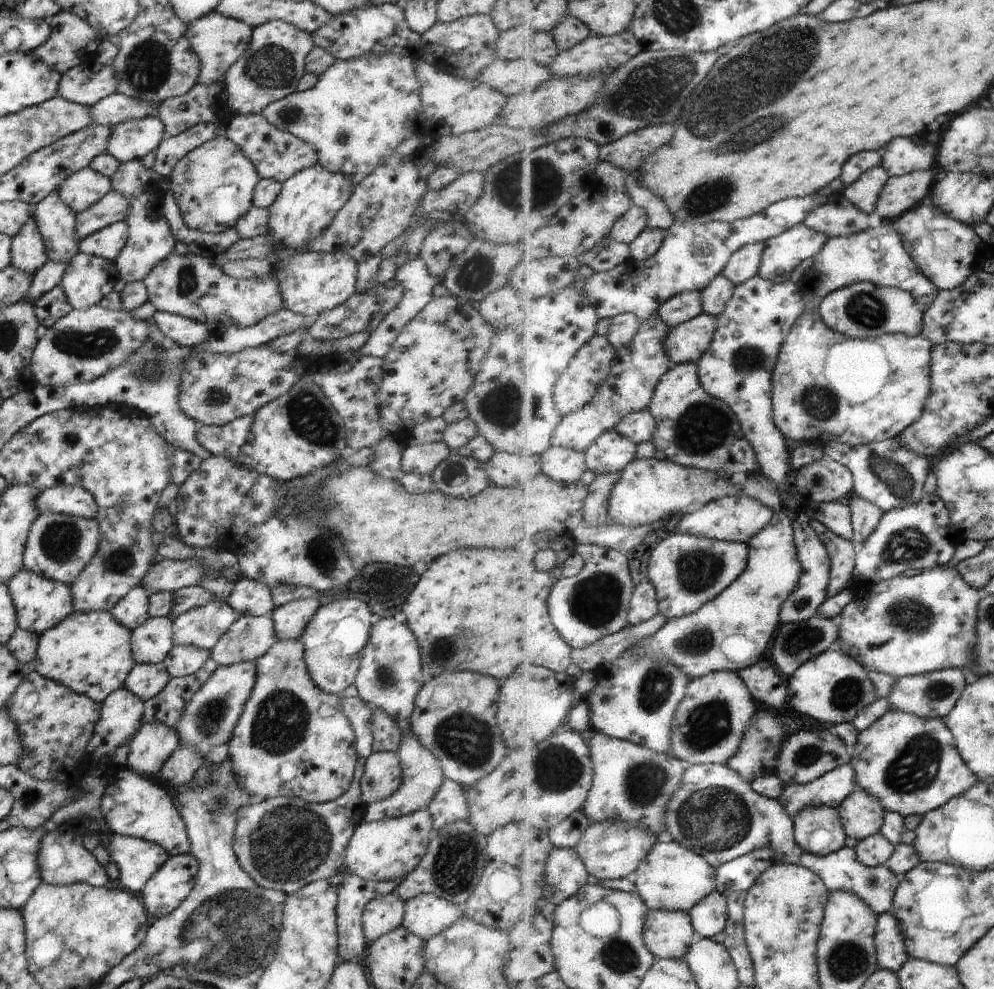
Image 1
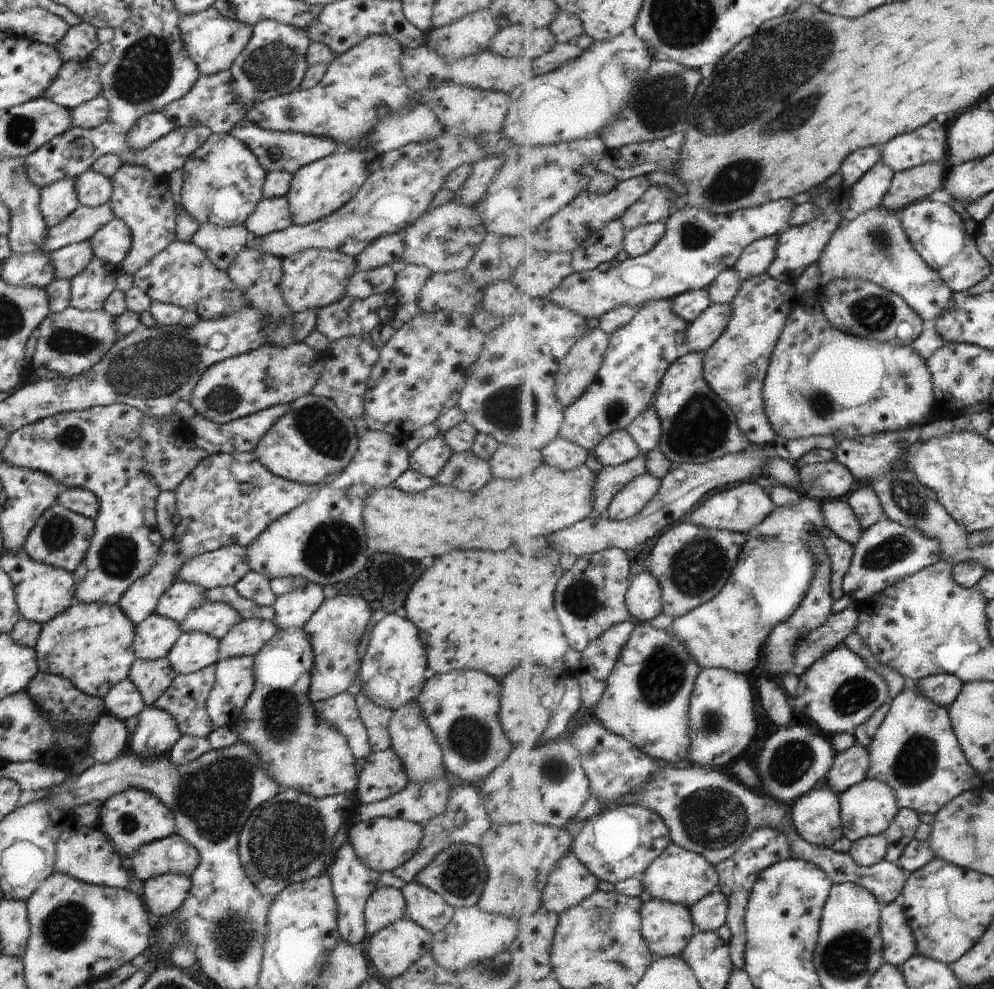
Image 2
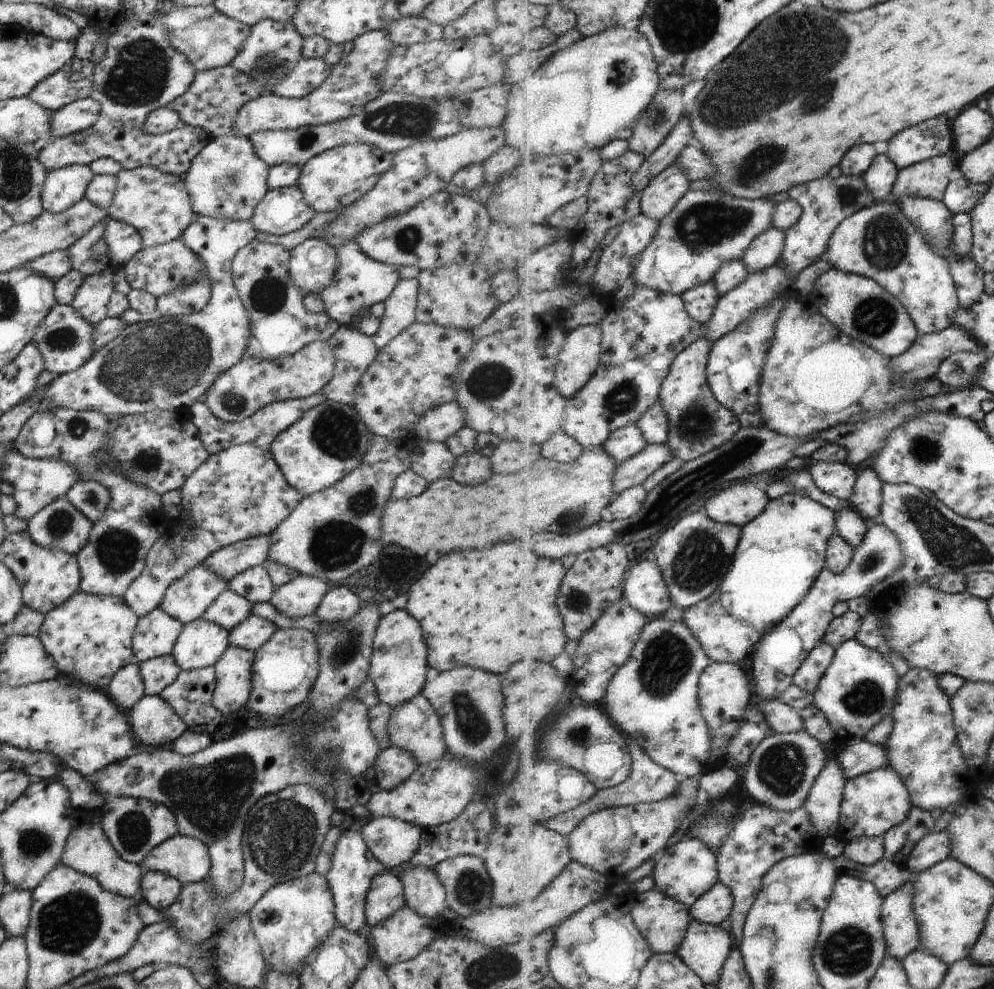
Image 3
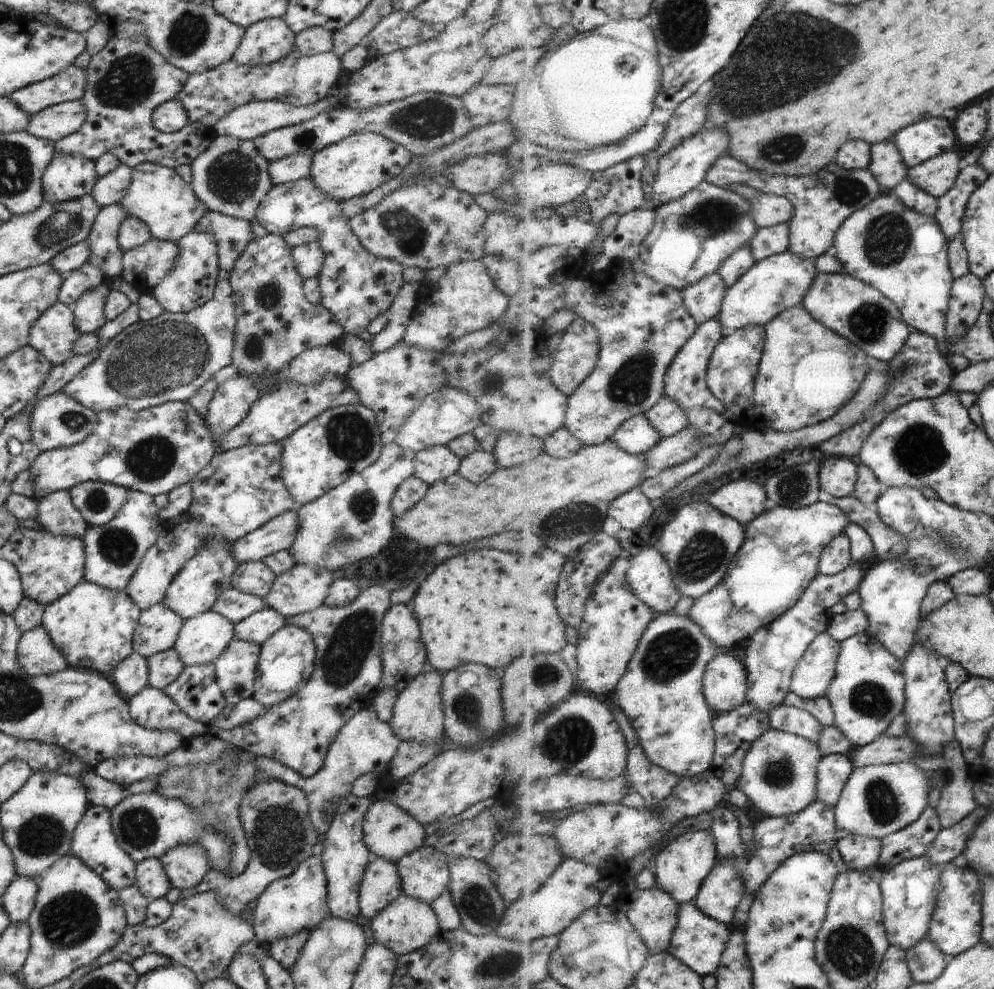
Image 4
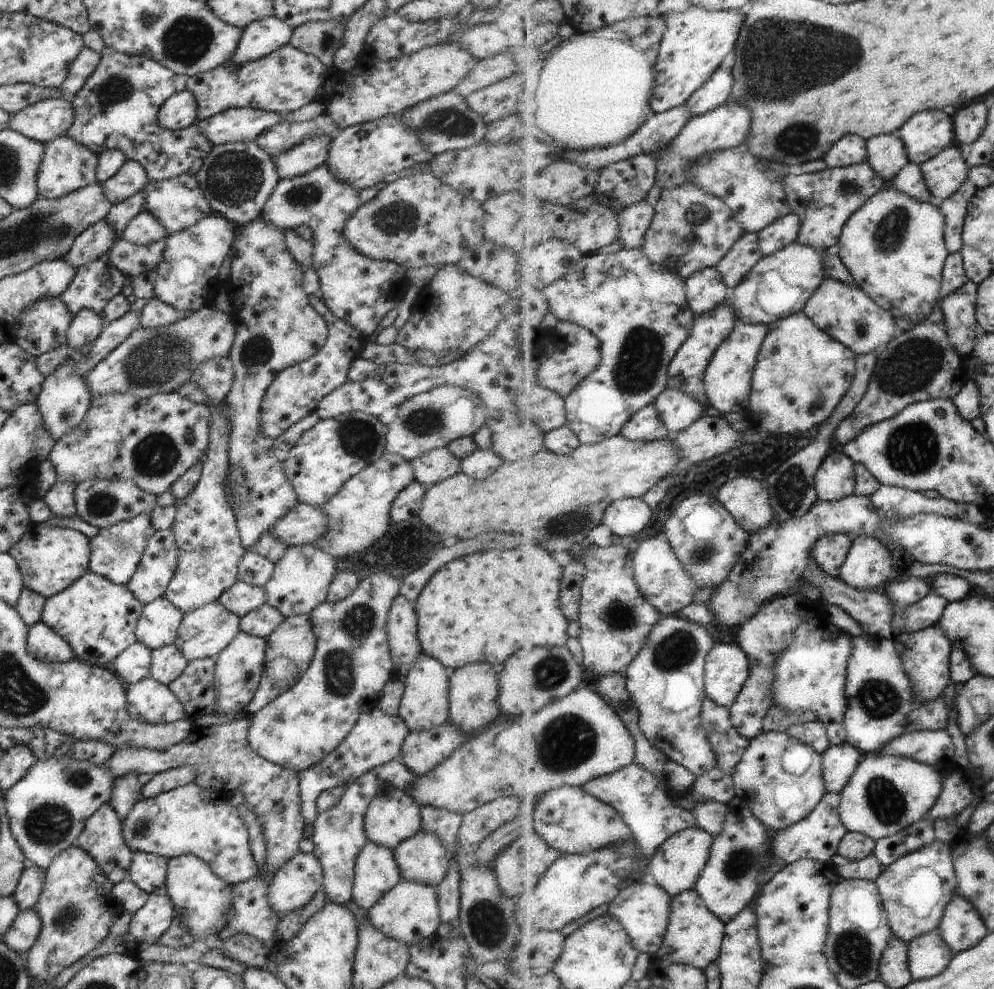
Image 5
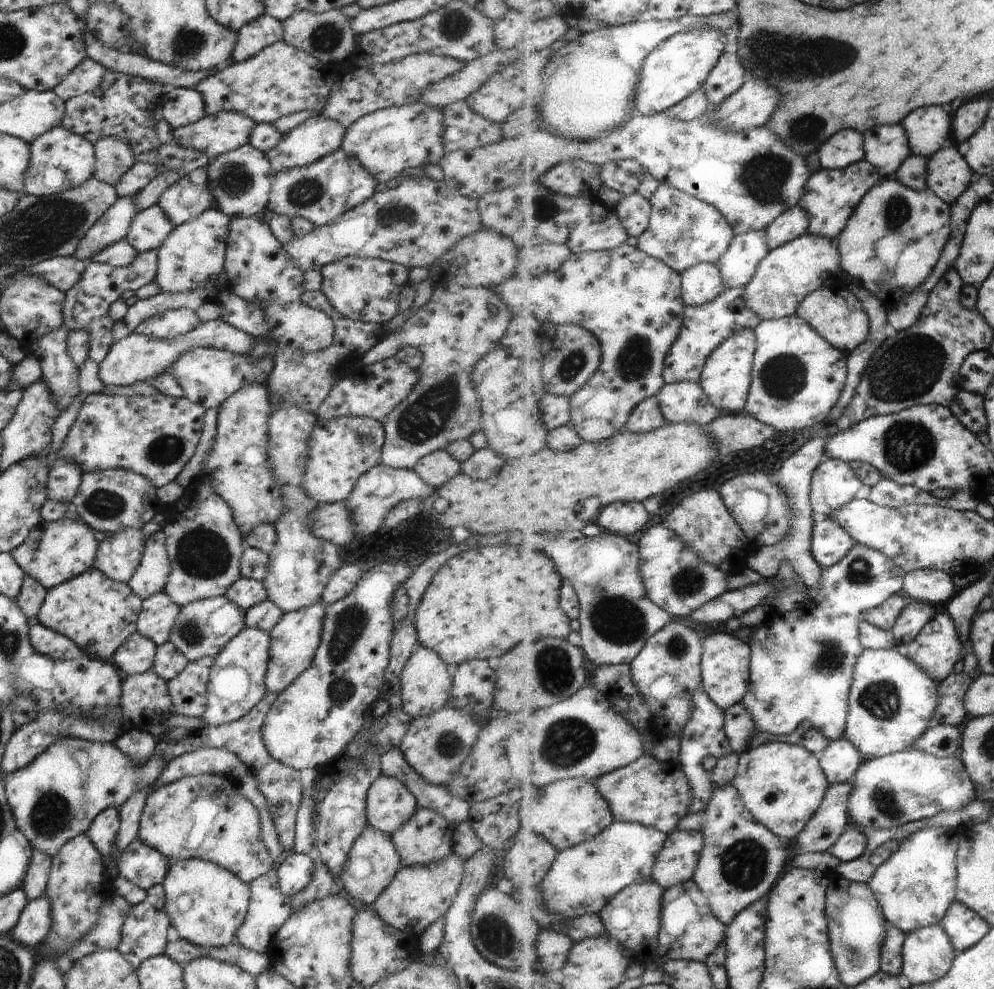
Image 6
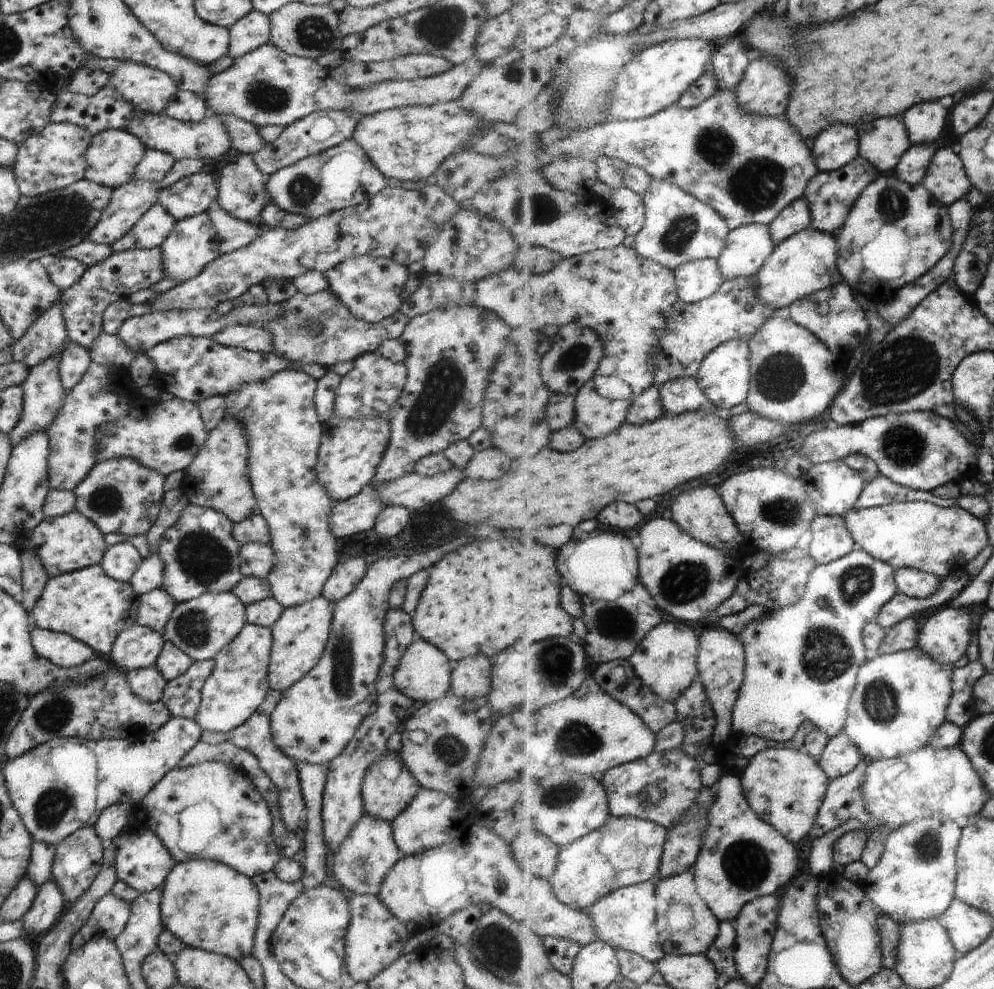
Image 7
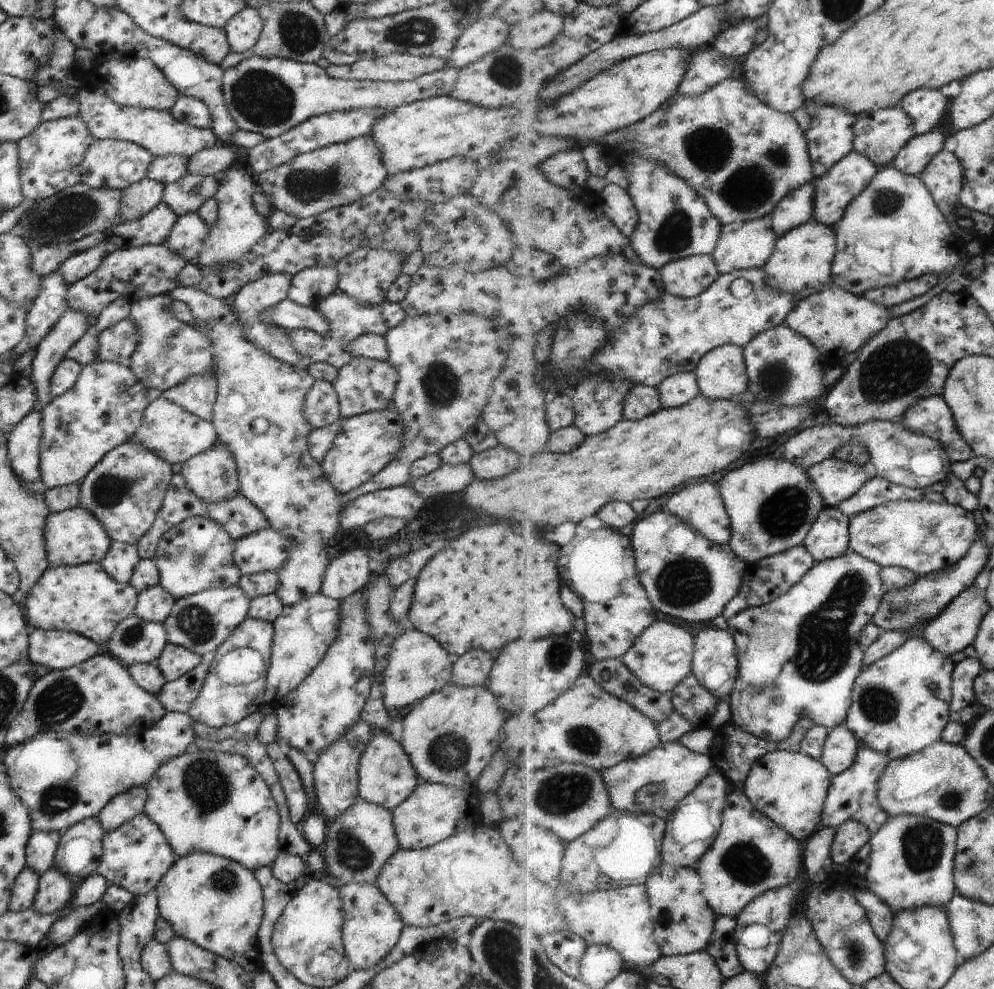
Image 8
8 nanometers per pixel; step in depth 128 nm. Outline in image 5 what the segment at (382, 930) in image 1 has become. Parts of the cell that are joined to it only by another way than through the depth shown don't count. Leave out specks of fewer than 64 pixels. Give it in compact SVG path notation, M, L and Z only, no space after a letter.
M367 841L353 865L351 901L362 910L369 910L401 879L393 851Z

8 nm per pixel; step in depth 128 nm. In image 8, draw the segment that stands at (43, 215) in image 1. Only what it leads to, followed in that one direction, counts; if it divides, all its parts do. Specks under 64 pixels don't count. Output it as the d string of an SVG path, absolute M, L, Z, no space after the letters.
M77 116L40 122L31 134L20 138L16 142L17 158L19 159L21 194L25 200L43 200L79 183L78 166L87 147L93 141L93 136L87 132L87 126Z

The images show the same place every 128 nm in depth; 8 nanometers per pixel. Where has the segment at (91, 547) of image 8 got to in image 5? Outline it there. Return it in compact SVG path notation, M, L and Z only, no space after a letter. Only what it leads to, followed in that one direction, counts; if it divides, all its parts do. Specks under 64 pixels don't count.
M39 522L28 528L6 553L15 561L23 587L46 599L71 586L88 571L89 539L74 529L51 528Z

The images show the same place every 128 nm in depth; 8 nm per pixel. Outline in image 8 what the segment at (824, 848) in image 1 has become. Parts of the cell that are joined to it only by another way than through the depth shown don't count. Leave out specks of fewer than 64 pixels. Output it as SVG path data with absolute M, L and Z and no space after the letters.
M846 724L835 726L828 733L821 762L833 776L837 776L855 764L861 742Z

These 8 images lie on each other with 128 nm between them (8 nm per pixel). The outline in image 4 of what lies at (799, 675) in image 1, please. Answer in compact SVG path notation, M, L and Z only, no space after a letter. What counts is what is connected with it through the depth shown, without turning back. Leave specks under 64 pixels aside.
M871 634L852 636L842 642L837 676L825 698L831 702L834 726L839 733L847 736L853 746L870 745L875 738L886 734L891 722L906 708L904 664Z

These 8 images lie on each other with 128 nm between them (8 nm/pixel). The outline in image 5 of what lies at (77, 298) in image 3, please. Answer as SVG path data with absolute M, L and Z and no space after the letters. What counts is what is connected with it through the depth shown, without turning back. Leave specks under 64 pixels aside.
M87 308L79 309L77 314L72 315L71 322L67 327L66 345L78 351L81 346L93 342L103 330L104 325L104 320L99 318L95 312L91 312Z

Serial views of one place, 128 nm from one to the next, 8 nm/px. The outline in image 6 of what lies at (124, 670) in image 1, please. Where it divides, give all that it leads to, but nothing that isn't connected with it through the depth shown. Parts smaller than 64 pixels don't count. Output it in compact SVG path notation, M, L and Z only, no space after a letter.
M93 567L84 570L75 578L62 582L59 586L46 590L46 592L34 622L70 638L71 642L79 646L89 658L108 661L115 650L135 631L135 621L142 599L131 592L127 583L115 582Z

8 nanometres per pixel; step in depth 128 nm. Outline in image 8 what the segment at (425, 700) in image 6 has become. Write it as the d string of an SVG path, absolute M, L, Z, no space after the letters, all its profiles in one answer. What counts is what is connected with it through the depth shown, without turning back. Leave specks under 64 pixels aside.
M410 625L393 638L389 646L389 660L381 678L382 702L389 717L401 720L401 710L409 704L416 704L428 694L443 690L450 682L454 658L427 634L415 630Z

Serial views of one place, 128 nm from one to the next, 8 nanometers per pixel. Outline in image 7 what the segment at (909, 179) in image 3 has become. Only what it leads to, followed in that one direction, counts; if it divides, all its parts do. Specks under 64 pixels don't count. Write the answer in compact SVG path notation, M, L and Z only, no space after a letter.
M951 148L938 150L922 184L947 207L964 200L974 188L960 154Z

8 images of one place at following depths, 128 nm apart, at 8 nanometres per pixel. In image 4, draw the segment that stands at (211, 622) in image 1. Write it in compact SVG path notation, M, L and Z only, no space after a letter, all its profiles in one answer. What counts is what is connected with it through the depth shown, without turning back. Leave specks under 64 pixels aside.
M229 587L229 590L224 590L219 594L210 610L215 611L215 614L219 614L221 618L225 618L231 624L235 624L264 607L264 599Z

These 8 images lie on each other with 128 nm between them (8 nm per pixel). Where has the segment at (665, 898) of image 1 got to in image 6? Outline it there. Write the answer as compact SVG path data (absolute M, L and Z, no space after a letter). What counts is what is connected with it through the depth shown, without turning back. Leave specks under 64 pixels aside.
M683 829L668 835L654 866L654 880L666 890L693 879L706 844L702 832Z

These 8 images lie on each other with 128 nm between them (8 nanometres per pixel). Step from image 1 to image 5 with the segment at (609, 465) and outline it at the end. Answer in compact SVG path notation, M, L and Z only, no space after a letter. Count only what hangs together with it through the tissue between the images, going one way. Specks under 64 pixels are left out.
M650 404L639 410L623 427L621 436L633 442L663 442L672 437L666 423L659 418L655 405Z

